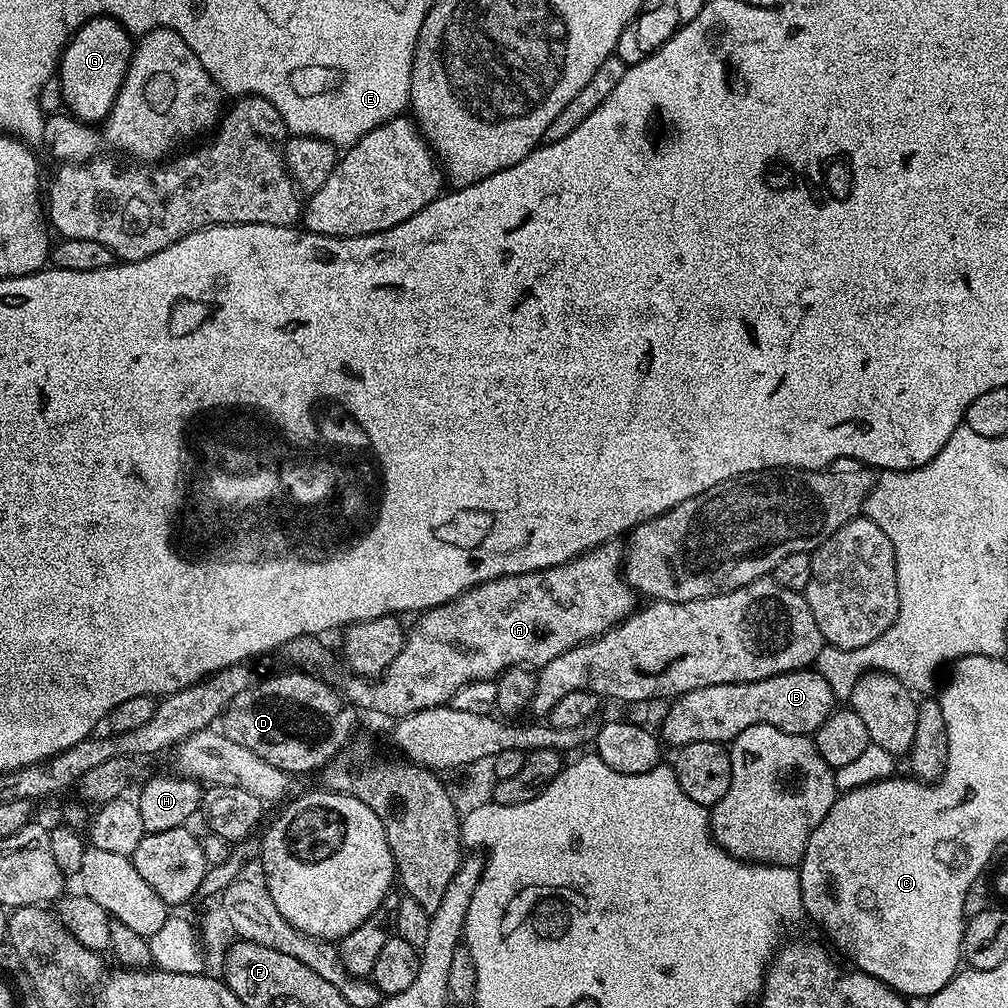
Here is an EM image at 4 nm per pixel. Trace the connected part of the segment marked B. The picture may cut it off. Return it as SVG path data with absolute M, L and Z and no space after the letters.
M811 667L783 672L758 682L706 686L690 690L669 703L672 705L658 727L658 735L665 745L673 744L676 750L690 742L727 745L735 736L742 734L742 730L750 730L750 726L759 724L778 726L778 730L786 730L786 734L812 736L834 711L837 700L838 697L830 690L830 682Z

